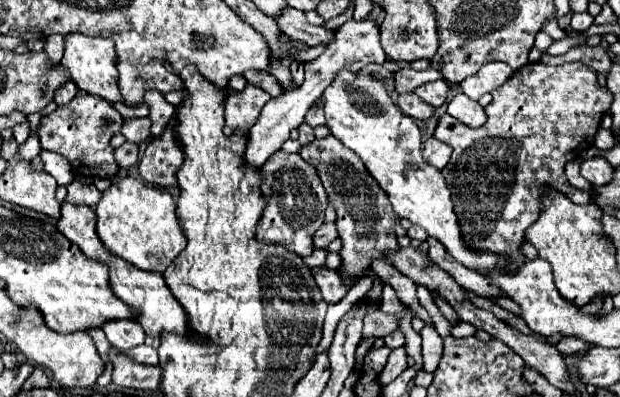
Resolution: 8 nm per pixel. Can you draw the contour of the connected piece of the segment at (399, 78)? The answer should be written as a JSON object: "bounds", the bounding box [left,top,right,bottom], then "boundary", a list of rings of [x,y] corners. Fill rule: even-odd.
{"bounds":[393,66,443,94],"boundary":[[[407,66],[407,68],[403,68],[403,70],[399,70],[399,72],[395,74],[395,78],[393,78],[393,88],[395,88],[397,94],[413,92],[417,86],[421,86],[421,84],[425,84],[425,82],[431,82],[431,80],[437,80],[437,78],[441,78],[441,76],[443,76],[443,74],[439,74],[439,70],[435,70],[435,68],[429,68],[429,70],[425,70],[425,72],[417,72],[417,70],[413,70],[411,66]]]}

